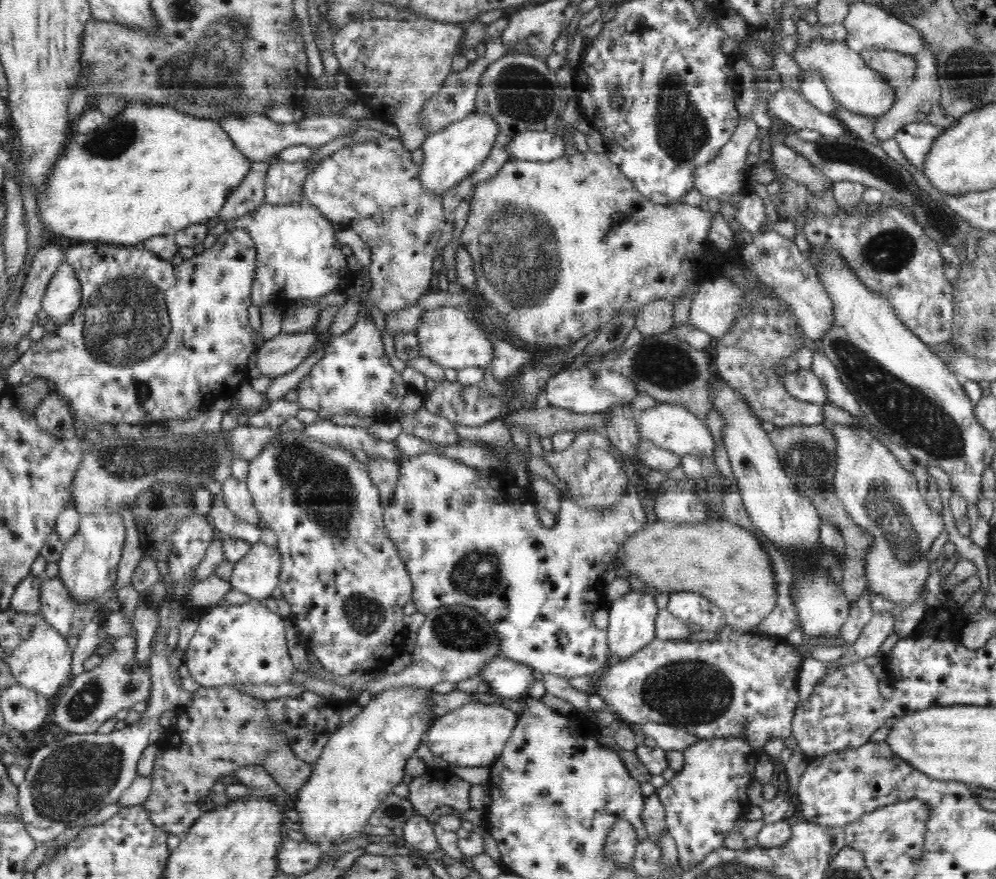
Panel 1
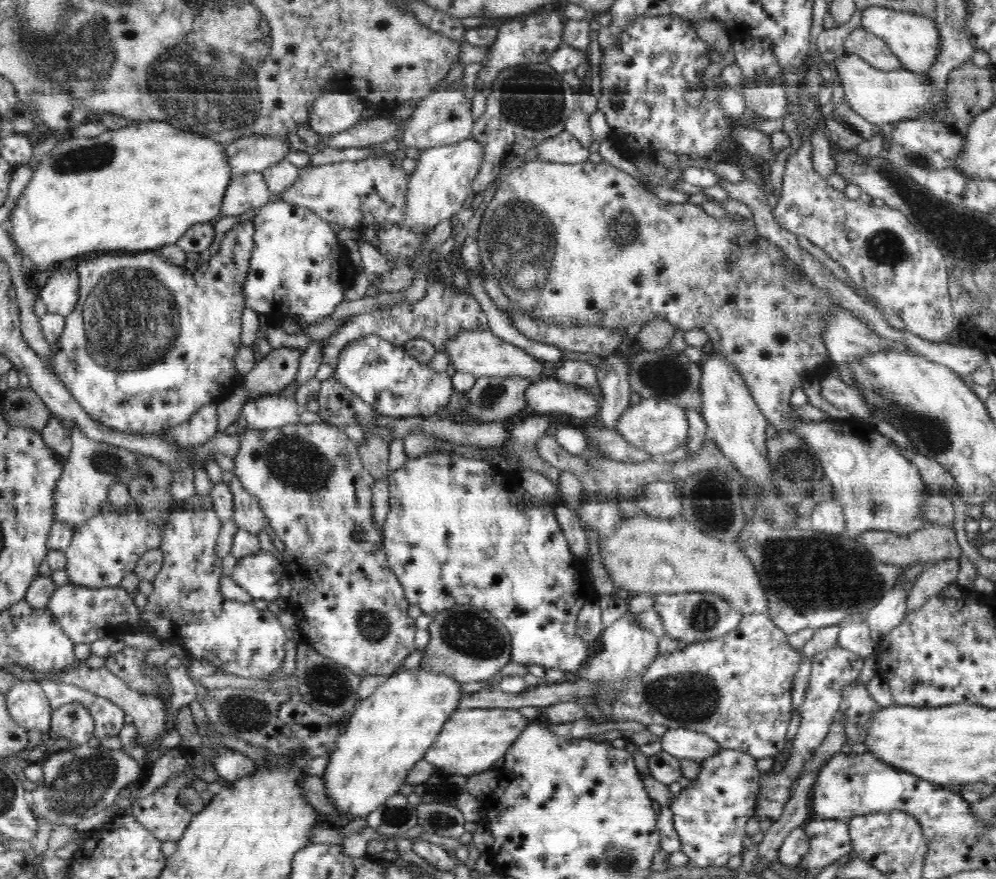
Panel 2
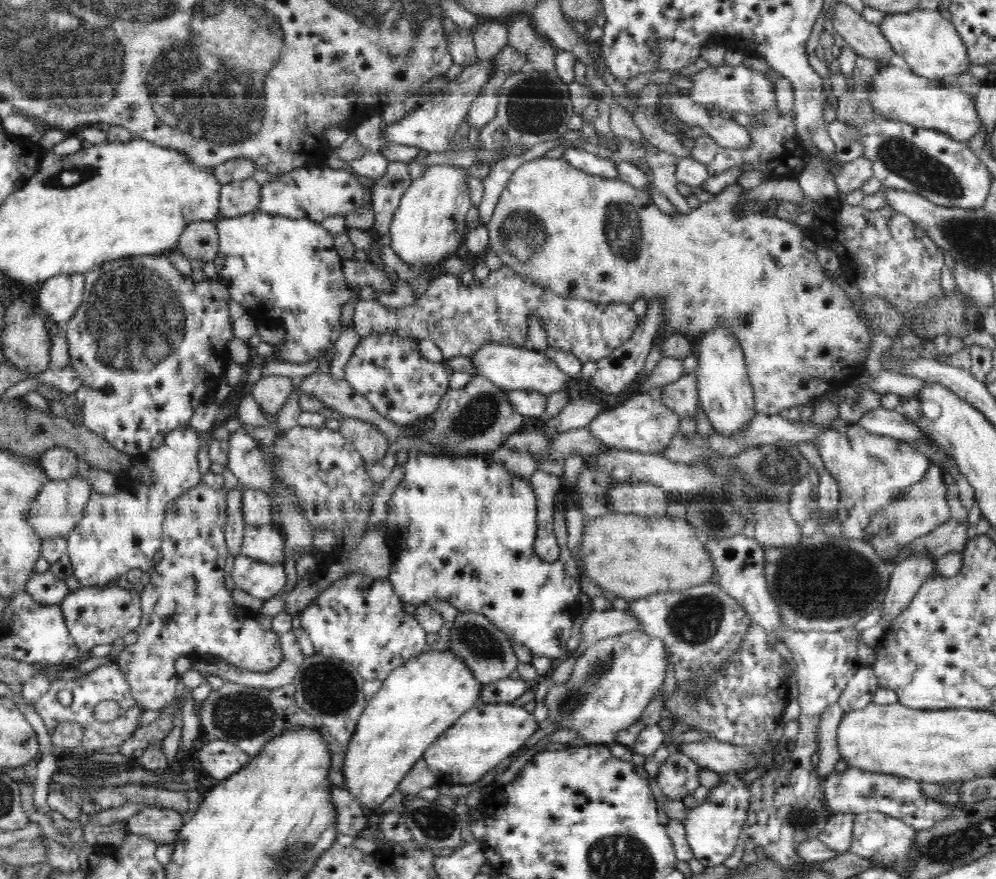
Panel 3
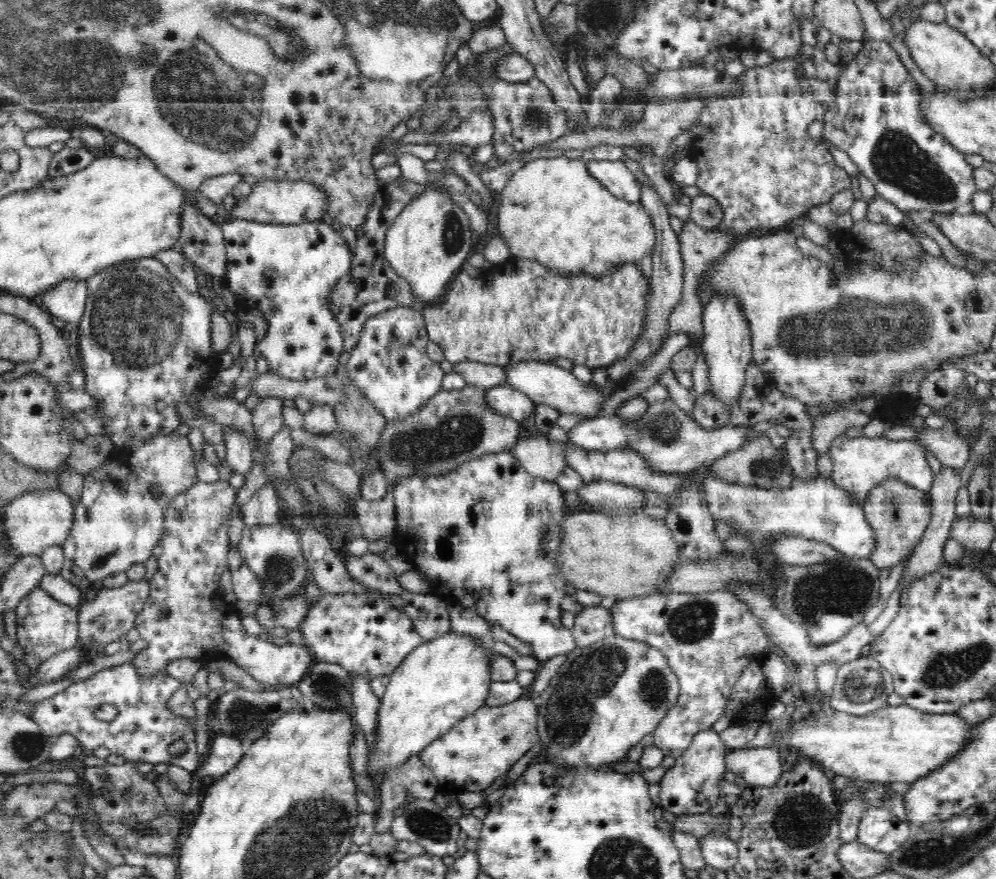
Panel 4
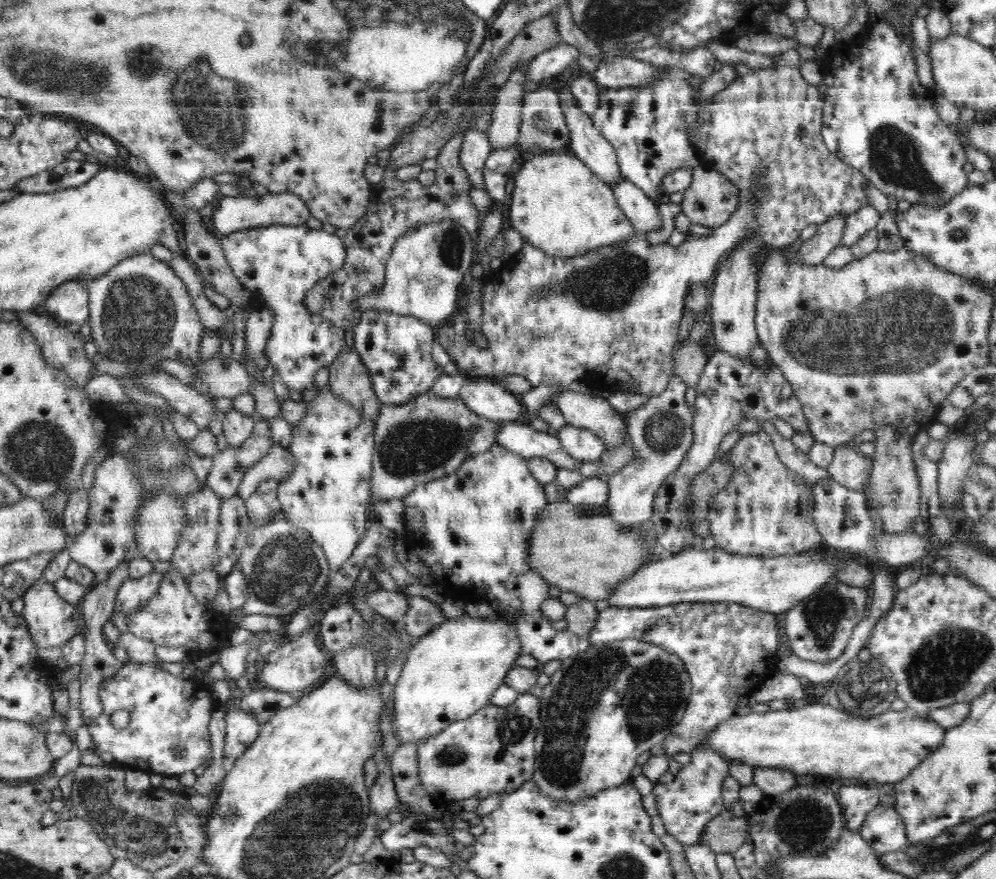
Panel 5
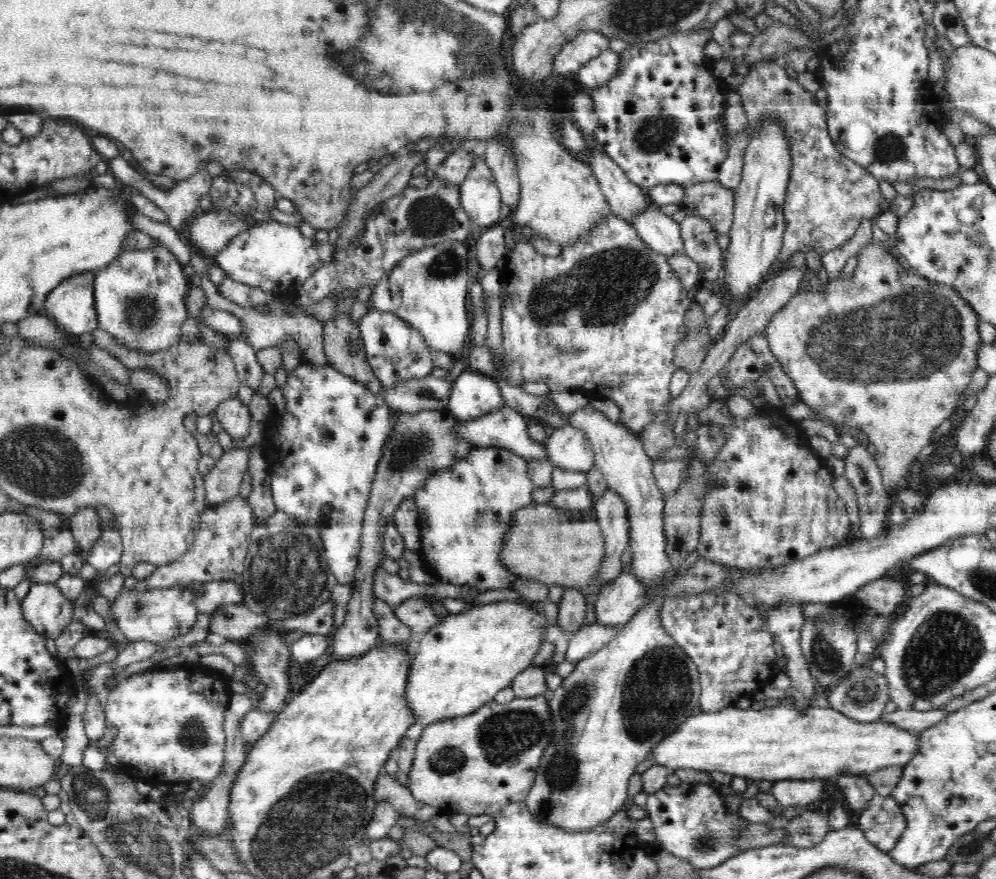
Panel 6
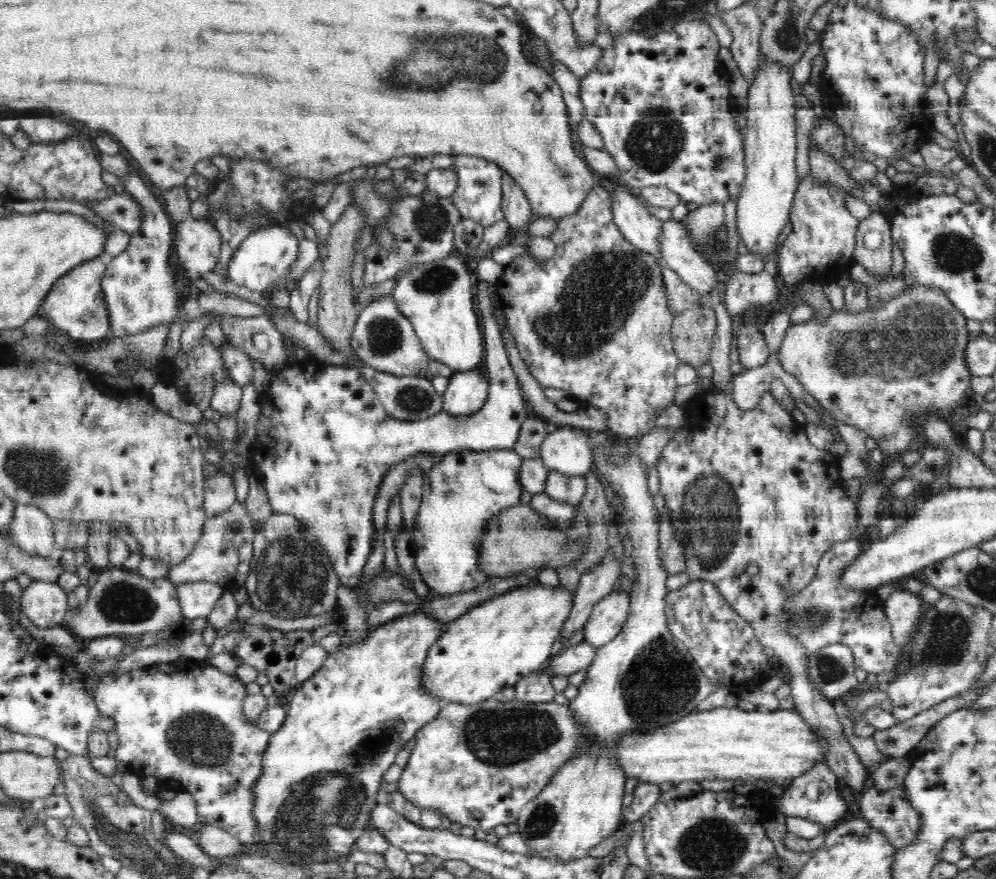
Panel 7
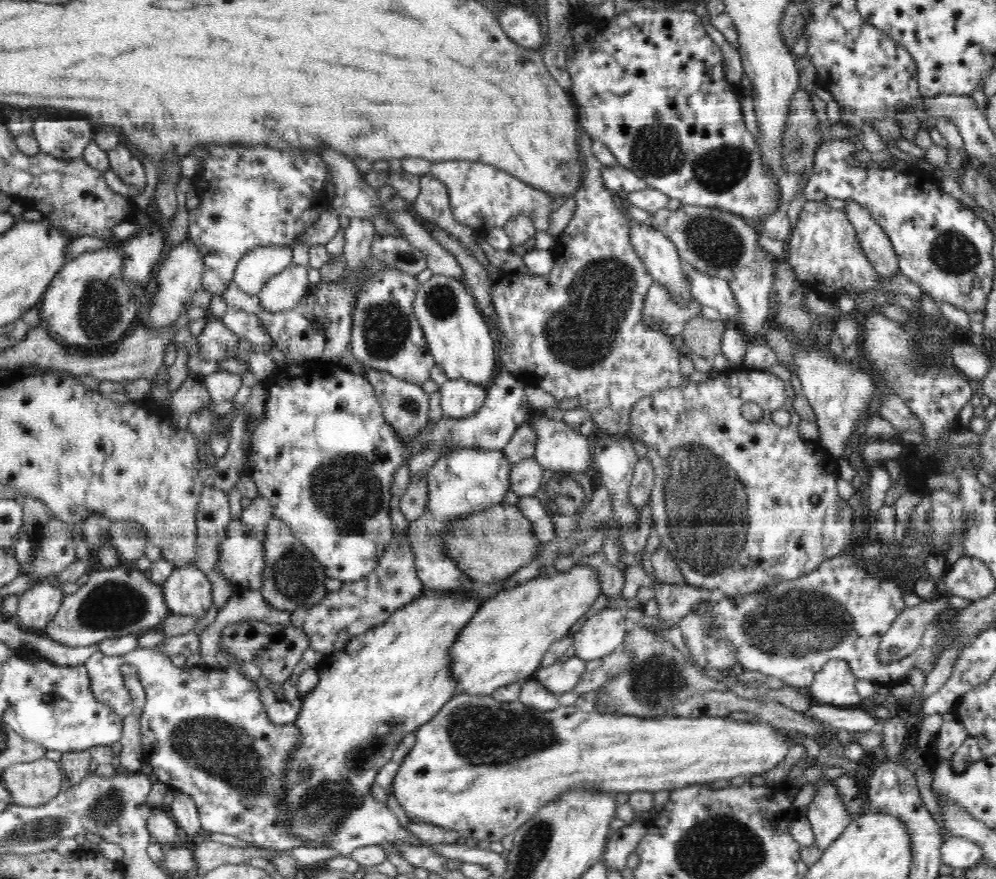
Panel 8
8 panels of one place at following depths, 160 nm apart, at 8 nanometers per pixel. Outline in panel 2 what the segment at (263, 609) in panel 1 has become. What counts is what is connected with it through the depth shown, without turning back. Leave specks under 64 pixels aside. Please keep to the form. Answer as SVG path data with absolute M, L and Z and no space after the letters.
M195 492L194 495L190 496L184 500L185 506L181 511L172 510L168 520L166 522L166 527L163 530L163 540L161 542L160 550L163 552L163 566L155 577L153 583L153 591L148 597L148 604L145 607L143 613L143 618L145 618L144 629L148 629L150 635L156 635L160 641L162 641L162 646L164 644L179 644L184 648L186 654L191 659L206 660L207 663L212 664L216 667L216 673L220 674L232 674L240 676L242 679L264 679L265 677L270 677L271 675L276 675L277 671L280 671L282 664L284 662L284 656L286 656L286 649L284 649L284 642L286 642L286 636L284 633L285 628L280 623L278 616L268 610L258 610L254 604L243 604L242 602L227 600L222 593L220 593L219 584L220 578L222 578L222 559L216 555L216 544L222 531L223 522L218 518L218 515L213 510L212 497L204 494L198 494Z

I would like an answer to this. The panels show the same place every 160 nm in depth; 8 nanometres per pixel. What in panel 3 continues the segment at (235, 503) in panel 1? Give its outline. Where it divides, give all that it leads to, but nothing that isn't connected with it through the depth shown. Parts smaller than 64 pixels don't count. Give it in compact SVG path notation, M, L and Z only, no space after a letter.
M244 489L241 500L244 522L252 527L276 525L276 518L271 504L271 498L265 492Z

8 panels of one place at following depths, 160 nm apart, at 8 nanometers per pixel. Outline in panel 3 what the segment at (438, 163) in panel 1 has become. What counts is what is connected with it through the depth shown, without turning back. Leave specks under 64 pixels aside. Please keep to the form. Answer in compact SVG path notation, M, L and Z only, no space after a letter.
M434 164L426 169L422 176L412 179L412 184L404 192L399 206L393 214L392 221L389 226L389 242L390 248L394 253L404 260L408 265L414 265L420 269L420 274L428 272L434 277L441 274L441 263L444 259L452 255L462 255L465 238L470 226L466 224L466 214L472 206L470 199L470 188L466 168L454 166L450 164Z

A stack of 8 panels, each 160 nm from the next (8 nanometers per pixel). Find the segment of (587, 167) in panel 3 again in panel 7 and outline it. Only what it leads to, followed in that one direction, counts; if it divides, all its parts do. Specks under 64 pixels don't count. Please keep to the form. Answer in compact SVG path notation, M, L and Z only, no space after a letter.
M673 218L664 221L657 243L662 265L676 271L682 281L701 295L724 282L723 272L716 271L714 265L696 248L683 222Z

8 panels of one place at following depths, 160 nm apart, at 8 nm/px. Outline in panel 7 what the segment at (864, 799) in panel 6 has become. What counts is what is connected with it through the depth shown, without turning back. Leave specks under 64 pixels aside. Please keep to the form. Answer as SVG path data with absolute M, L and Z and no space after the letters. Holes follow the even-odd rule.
M731 386L728 390L718 390L715 387L710 387L709 390L696 395L687 404L683 406L689 413L689 417L684 424L685 432L676 430L674 438L666 444L664 450L661 452L661 457L657 462L657 472L659 476L659 491L665 498L665 508L670 511L670 521L676 528L676 531L681 537L681 543L685 549L686 556L686 573L689 575L690 581L696 582L696 580L706 580L711 584L718 587L722 597L728 602L728 605L744 620L750 623L753 628L756 638L760 641L761 645L764 645L769 651L773 651L773 654L779 658L779 662L783 666L787 683L790 686L790 690L793 696L793 701L796 710L804 717L806 723L814 729L814 733L820 737L822 745L824 745L824 760L825 763L832 769L832 772L839 778L843 787L848 789L864 790L865 780L869 776L867 768L864 763L860 761L860 757L855 753L855 750L851 747L851 744L844 737L842 731L842 723L838 719L837 713L840 708L838 704L832 702L830 699L826 699L820 690L808 679L808 664L806 653L804 653L804 647L800 645L800 641L796 637L792 636L792 633L788 633L787 616L787 603L791 597L798 595L803 588L806 588L808 584L816 577L817 569L820 560L828 550L832 550L834 544L840 544L840 542L846 542L848 540L858 539L858 507L857 503L854 503L852 499L849 499L842 488L842 478L839 473L839 460L840 457L832 455L832 453L816 448L812 443L805 440L804 429L798 425L792 414L784 409L780 403L772 397L770 389L762 400L754 406L752 410L741 410L740 407L733 401L731 397ZM750 564L758 567L758 572L752 576L748 574L746 570Z

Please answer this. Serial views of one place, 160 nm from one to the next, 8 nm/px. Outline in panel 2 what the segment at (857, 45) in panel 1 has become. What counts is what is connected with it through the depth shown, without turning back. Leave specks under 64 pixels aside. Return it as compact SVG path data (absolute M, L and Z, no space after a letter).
M871 6L862 10L860 24L870 34L884 39L892 53L900 60L902 67L909 71L928 72L940 54L940 37L934 18Z

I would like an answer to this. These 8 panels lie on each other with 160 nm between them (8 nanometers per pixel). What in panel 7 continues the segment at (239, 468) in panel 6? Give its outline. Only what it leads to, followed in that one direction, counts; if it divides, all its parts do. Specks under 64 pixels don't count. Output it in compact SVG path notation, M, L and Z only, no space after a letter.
M218 470L206 477L203 495L204 502L202 507L205 511L205 517L213 517L223 513L237 501L234 479L222 470Z

